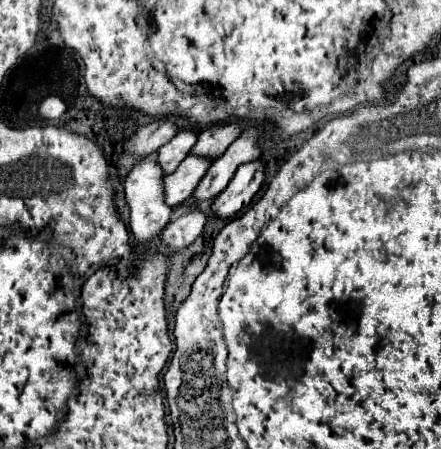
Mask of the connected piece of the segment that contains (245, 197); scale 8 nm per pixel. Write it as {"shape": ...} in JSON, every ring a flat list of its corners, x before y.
{"shape":[[252,161,246,165,240,165,228,187,212,199,210,211,218,219,232,219,238,211,250,205,252,197,258,193,260,185,264,181,264,163]]}

